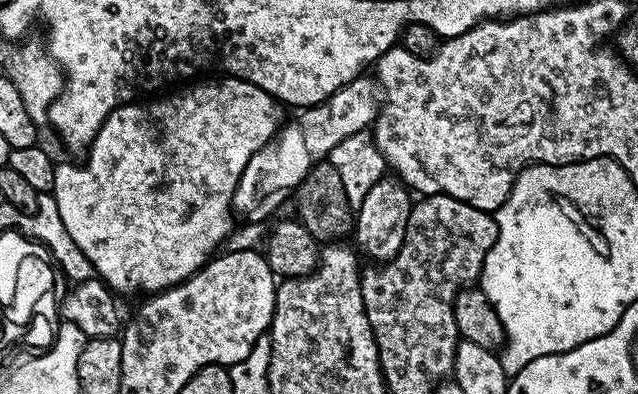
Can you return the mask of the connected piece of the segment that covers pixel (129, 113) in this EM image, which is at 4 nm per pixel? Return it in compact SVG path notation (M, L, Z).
M223 75L221 78L210 78L207 84L194 84L191 88L186 88L183 92L178 92L175 96L166 96L163 100L154 100L151 104L142 104L143 102L131 102L129 104L123 104L122 107L115 110L112 114L108 114L108 118L104 122L104 126L100 126L100 130L96 134L96 138L90 143L88 151L85 153L84 159L86 164L62 164L59 163L54 169L54 187L52 189L52 197L54 196L54 204L58 207L58 216L62 219L61 231L65 233L71 244L79 253L82 252L90 259L90 264L95 268L97 275L100 277L103 284L107 288L113 290L115 293L121 294L121 292L146 292L142 294L153 294L156 292L163 292L165 288L175 288L177 284L187 280L194 272L198 272L203 266L211 260L211 258L219 251L220 246L225 242L225 238L231 232L231 229L235 227L236 220L232 215L231 204L233 202L233 192L236 190L238 180L241 178L242 172L245 167L248 166L249 159L252 158L258 150L260 150L265 144L269 143L270 139L276 132L278 132L280 125L283 123L282 112L279 101L273 96L270 96L260 86L248 82L247 80L241 80L239 76L227 76Z

